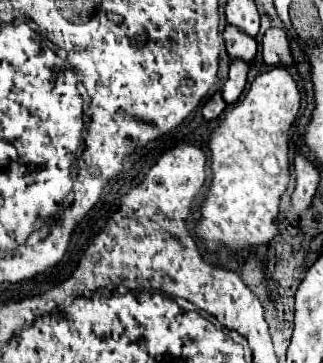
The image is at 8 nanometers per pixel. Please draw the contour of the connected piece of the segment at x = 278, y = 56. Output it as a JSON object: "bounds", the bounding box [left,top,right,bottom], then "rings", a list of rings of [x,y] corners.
{"bounds":[263,29,291,65],"rings":[[[267,29],[263,35],[263,59],[267,65],[291,65],[291,47],[283,29]]]}

